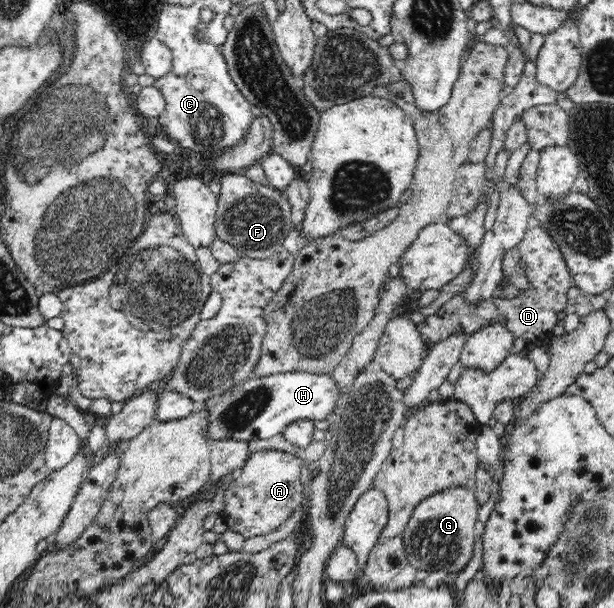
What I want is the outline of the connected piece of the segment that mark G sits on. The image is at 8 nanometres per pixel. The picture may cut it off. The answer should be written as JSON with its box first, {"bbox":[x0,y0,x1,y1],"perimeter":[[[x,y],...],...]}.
{"bbox":[401,486,479,572],"perimeter":[[[451,486],[421,500],[412,510],[411,518],[401,534],[405,556],[417,570],[458,572],[467,566],[473,556],[475,522],[479,505],[475,490],[464,486]]]}

